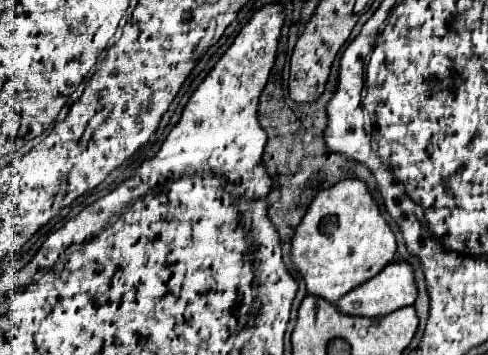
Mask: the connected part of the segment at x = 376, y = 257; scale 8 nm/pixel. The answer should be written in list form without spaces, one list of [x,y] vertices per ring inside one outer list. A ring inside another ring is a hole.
[[[358,178],[342,180],[342,182],[334,184],[332,188],[318,192],[318,196],[312,200],[302,224],[296,228],[296,234],[292,240],[292,262],[300,270],[308,292],[322,296],[328,302],[336,302],[338,298],[342,298],[356,286],[360,286],[360,284],[368,282],[370,278],[374,278],[376,274],[380,274],[384,270],[384,266],[388,266],[394,260],[394,256],[396,256],[396,236],[394,236],[392,228],[388,226],[388,222],[384,220],[376,200],[372,198],[372,190]],[[326,216],[338,218],[336,230],[320,228],[320,224]]]

